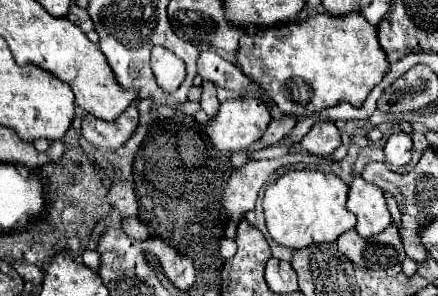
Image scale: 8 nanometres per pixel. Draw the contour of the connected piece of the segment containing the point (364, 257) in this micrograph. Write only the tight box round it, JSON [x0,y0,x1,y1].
[336,226,406,270]

